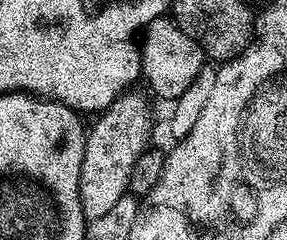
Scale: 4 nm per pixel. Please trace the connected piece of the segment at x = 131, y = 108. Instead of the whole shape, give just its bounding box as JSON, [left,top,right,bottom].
[80,90,150,221]

